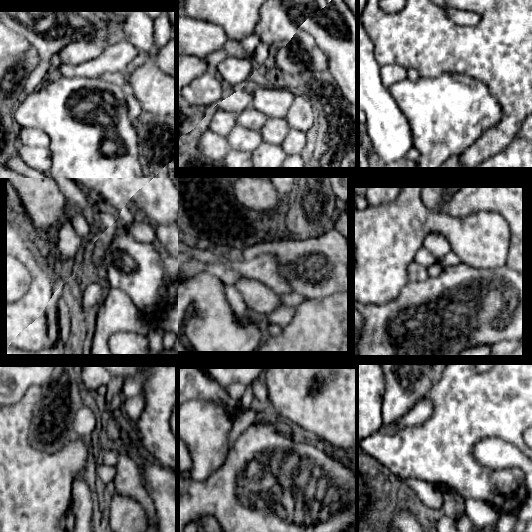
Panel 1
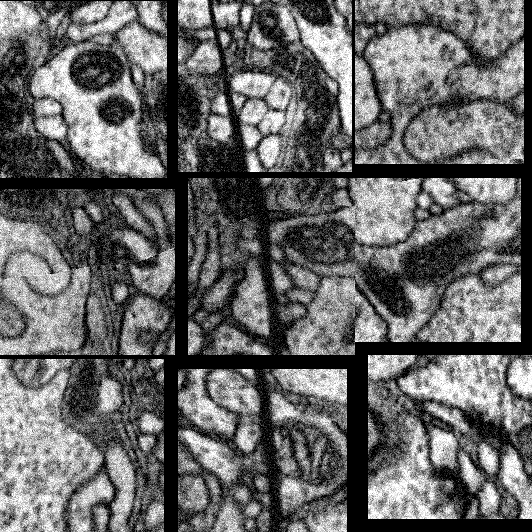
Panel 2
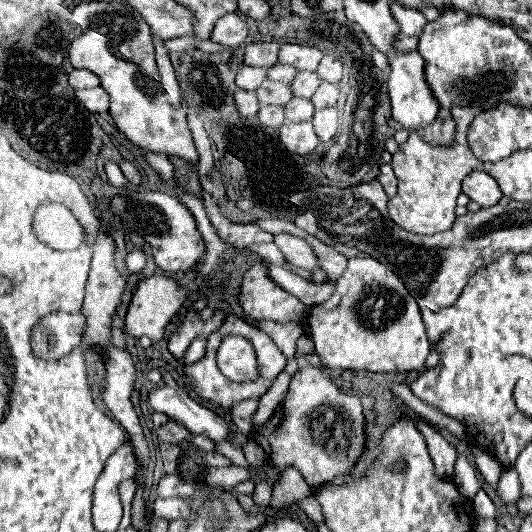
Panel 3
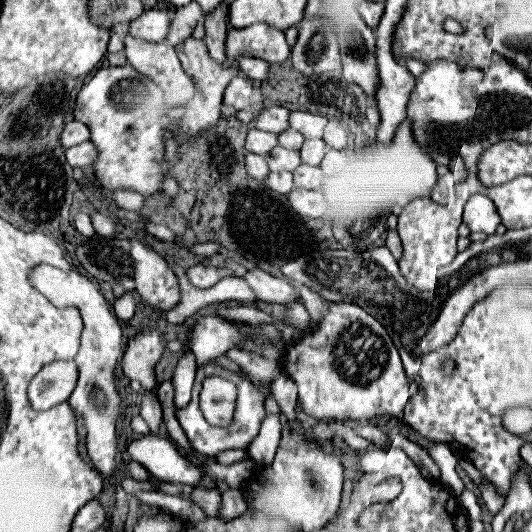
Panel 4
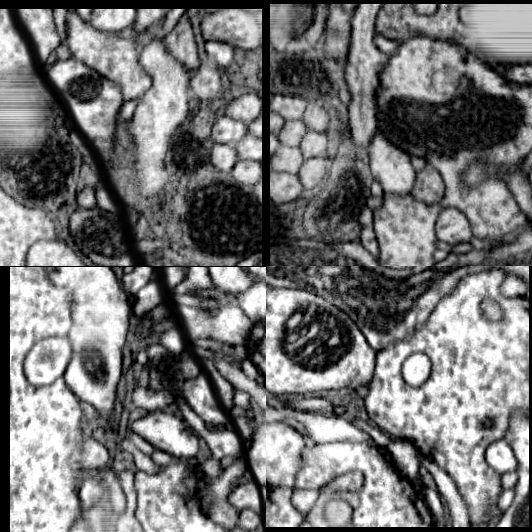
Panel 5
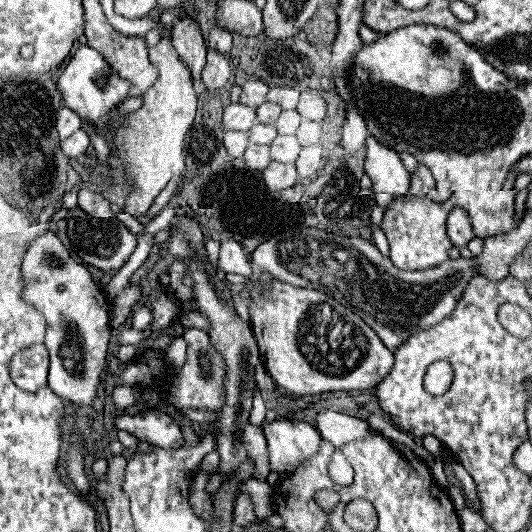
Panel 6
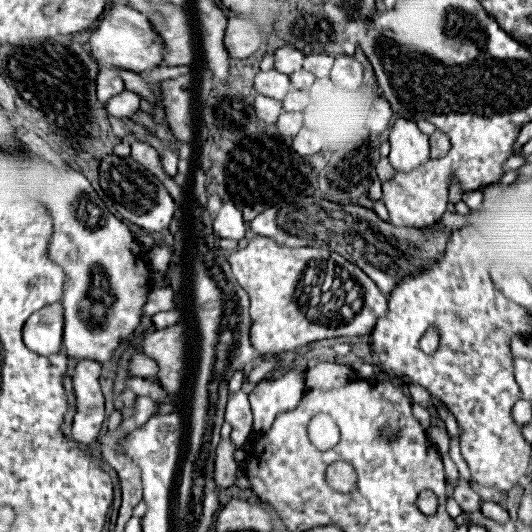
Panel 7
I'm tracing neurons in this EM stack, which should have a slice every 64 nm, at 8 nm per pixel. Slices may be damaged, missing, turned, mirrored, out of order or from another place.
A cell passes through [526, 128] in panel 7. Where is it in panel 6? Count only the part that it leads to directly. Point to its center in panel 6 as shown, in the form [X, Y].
[531, 164]

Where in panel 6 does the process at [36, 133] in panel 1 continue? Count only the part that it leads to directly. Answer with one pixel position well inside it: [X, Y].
[68, 121]

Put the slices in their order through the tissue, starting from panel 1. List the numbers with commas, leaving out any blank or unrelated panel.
1, 2, 3, 4, 5, 6, 7

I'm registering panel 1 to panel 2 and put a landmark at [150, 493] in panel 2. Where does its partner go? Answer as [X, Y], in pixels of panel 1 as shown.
[104, 526]

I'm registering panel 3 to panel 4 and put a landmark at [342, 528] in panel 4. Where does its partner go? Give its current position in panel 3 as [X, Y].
[352, 478]

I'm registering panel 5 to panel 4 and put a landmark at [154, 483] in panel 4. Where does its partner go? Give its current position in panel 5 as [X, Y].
[160, 457]

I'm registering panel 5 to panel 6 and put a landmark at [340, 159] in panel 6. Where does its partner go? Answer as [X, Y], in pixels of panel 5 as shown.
[351, 171]

